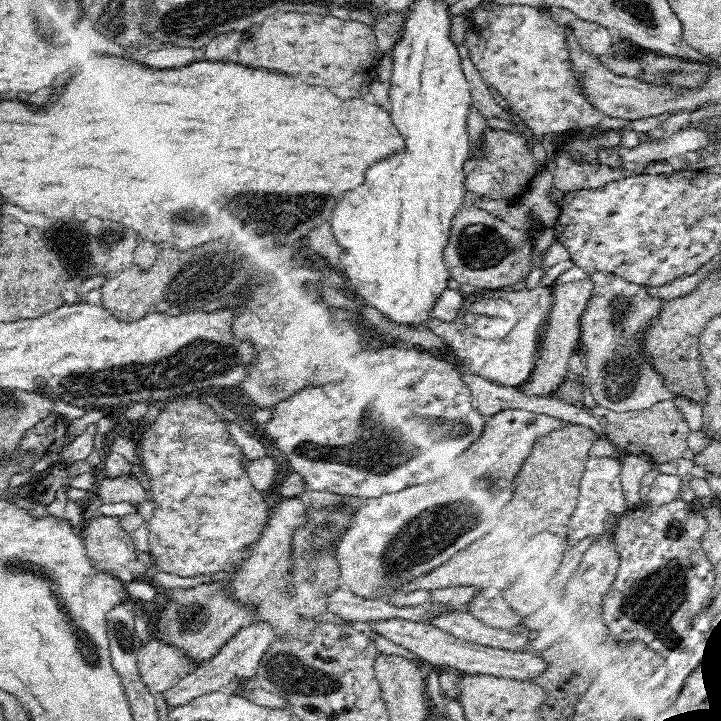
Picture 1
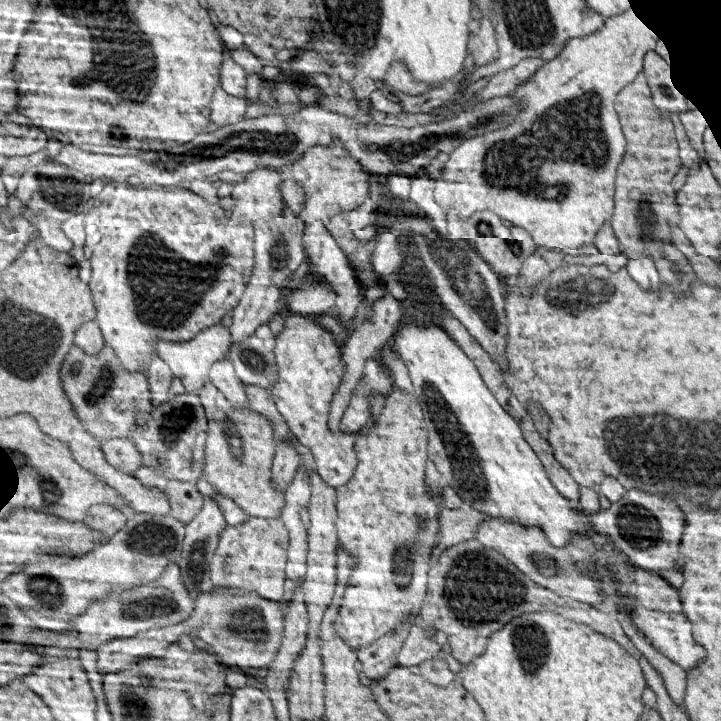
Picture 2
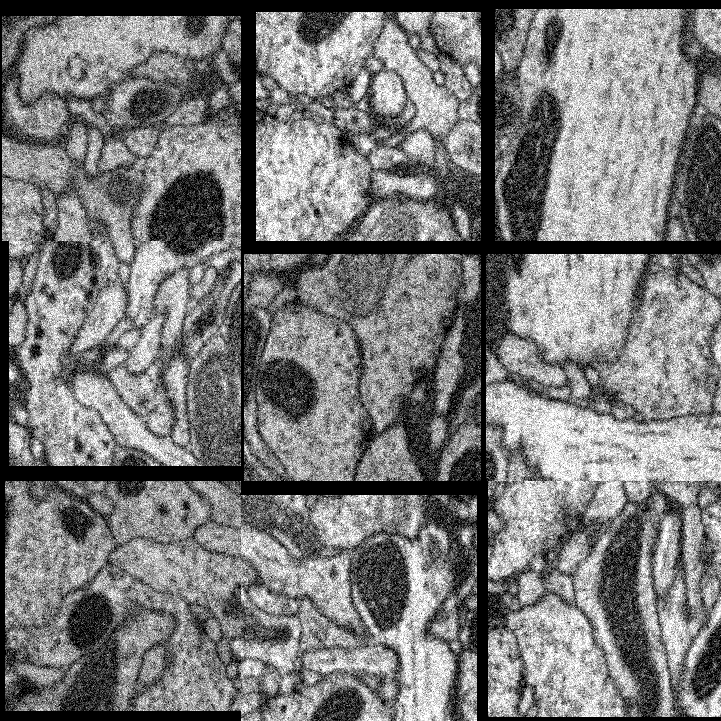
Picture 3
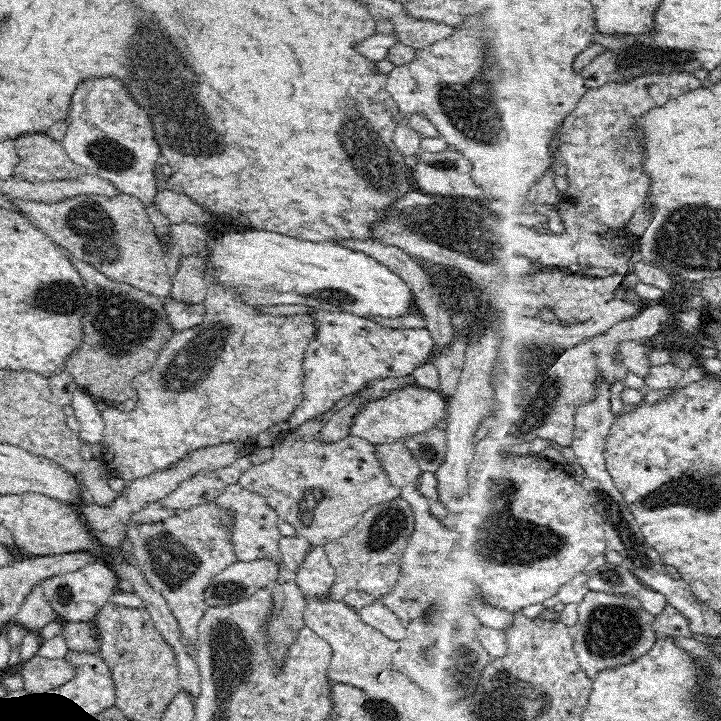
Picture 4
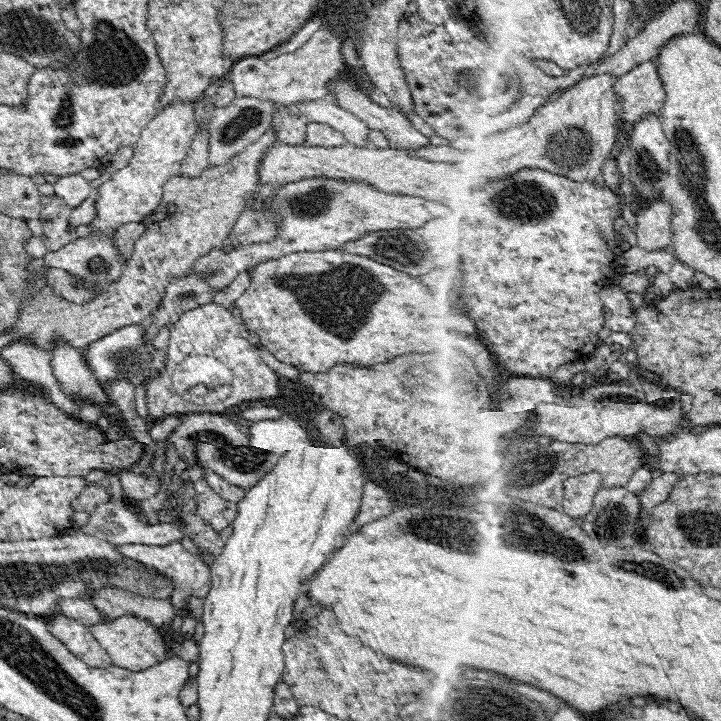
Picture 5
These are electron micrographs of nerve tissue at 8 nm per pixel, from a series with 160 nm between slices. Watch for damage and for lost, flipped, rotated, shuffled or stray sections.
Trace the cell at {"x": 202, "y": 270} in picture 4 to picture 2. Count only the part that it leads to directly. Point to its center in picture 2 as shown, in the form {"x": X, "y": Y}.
{"x": 462, "y": 525}

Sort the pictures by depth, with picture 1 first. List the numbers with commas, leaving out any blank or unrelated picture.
1, 5, 3, 2, 4

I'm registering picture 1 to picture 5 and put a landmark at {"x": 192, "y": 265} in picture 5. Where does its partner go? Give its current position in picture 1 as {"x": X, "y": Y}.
{"x": 524, "y": 425}

